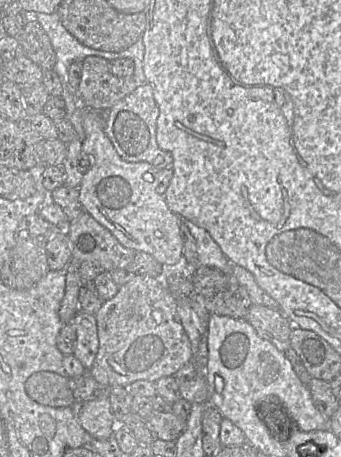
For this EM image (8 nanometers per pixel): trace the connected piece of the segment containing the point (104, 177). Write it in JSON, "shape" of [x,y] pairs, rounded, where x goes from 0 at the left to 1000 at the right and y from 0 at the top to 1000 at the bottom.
{"shape":[[[243,232],[249,304],[240,311],[240,339],[270,348],[270,363],[246,381],[232,407],[235,442],[246,460],[311,497],[364,540],[434,554],[487,586],[516,586],[537,571],[540,530],[528,501],[537,479],[493,455],[484,427],[460,420],[466,372],[434,354],[372,354],[355,348],[308,289],[305,256],[308,247]]]}

